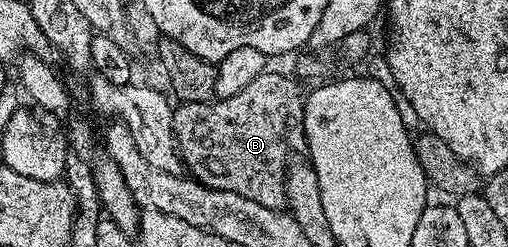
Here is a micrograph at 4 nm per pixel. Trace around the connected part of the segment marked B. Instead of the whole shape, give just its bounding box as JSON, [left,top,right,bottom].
[173,69,305,210]

